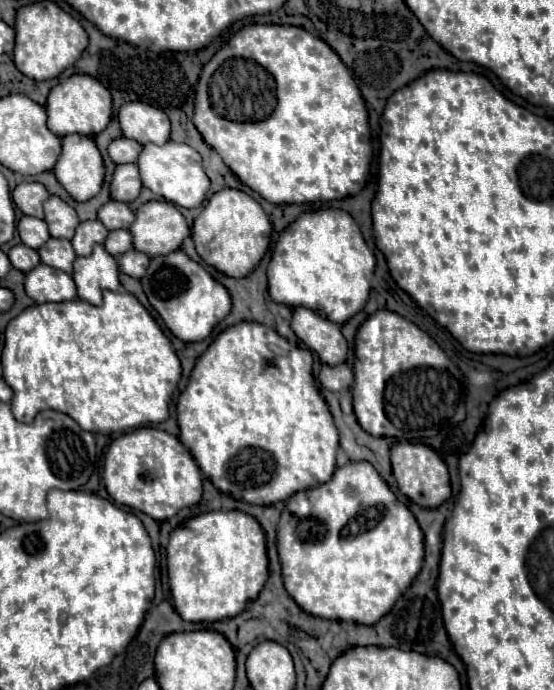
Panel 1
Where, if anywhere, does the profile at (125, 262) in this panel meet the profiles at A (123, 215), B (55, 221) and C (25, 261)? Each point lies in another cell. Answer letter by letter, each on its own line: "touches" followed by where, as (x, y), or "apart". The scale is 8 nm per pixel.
A: apart
B: apart
C: apart

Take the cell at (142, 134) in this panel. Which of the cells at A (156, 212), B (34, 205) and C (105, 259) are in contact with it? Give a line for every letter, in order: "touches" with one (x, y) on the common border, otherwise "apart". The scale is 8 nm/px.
A: apart
B: apart
C: apart

